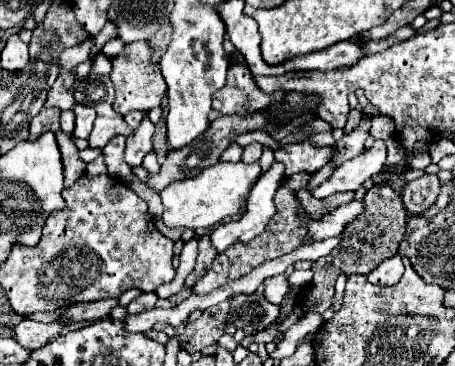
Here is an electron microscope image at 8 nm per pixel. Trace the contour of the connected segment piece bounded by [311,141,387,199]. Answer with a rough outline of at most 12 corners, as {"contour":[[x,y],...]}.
{"contour":[[385,143],[341,163],[315,199],[357,191],[365,179],[383,171]]}

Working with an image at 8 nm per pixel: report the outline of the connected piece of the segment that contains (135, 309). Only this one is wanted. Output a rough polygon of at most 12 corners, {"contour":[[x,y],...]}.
{"contour":[[141,293],[127,305],[127,313],[155,307],[155,293]]}

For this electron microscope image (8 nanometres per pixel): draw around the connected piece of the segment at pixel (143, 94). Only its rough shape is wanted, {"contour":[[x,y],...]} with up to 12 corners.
{"contour":[[127,43],[111,59],[113,109],[149,111],[165,95],[163,75],[147,73],[153,49]]}

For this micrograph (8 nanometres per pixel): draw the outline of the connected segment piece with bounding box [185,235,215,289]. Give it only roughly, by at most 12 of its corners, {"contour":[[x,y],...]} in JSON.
{"contour":[[209,237],[199,241],[197,265],[185,279],[191,289],[211,267],[215,253],[209,249]]}

